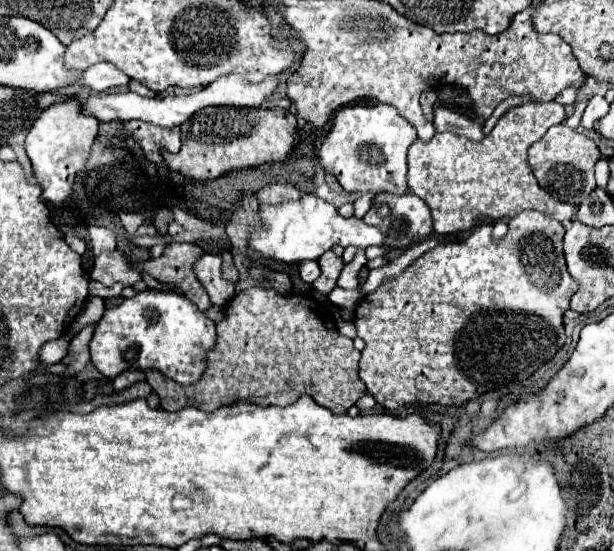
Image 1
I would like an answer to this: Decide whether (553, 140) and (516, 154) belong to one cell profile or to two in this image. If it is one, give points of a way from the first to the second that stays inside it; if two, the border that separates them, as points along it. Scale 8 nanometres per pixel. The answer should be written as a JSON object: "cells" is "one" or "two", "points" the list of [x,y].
{"cells":"two","points":[[565,122],[550,127],[550,130],[544,137],[536,141],[527,152],[528,165],[532,169],[537,182],[554,199]]}

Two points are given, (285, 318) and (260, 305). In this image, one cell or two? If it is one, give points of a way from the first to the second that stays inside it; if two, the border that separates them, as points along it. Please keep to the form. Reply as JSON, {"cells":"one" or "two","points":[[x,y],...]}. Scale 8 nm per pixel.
{"cells":"one","points":[[274,310]]}

